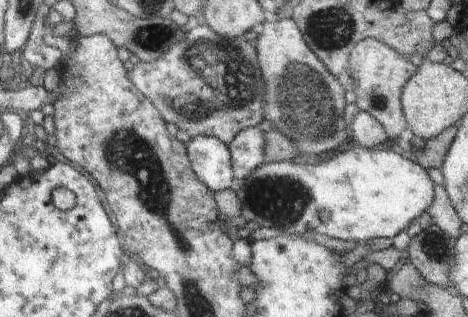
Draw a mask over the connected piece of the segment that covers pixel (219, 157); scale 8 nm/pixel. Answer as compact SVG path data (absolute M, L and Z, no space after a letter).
M196 136L186 143L193 171L214 191L233 187L233 155L229 145L212 136Z

